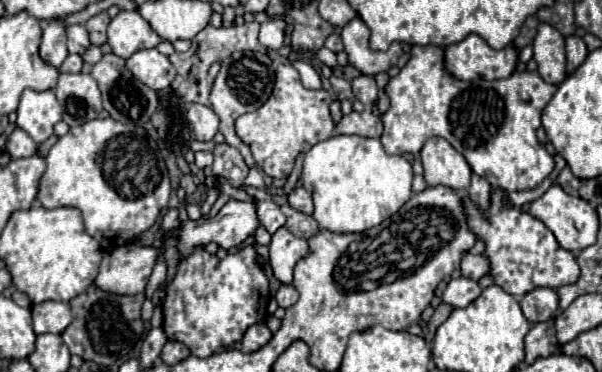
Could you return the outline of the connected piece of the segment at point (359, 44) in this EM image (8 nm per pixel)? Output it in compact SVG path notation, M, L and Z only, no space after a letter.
M355 16L351 22L347 22L343 26L341 38L345 44L345 52L349 56L349 64L353 64L357 70L361 70L363 74L369 74L369 76L387 72L391 66L397 64L397 60L403 52L399 42L393 42L389 46L389 50L385 50L385 52L371 50L369 48L369 28L365 26L365 22L359 16Z

